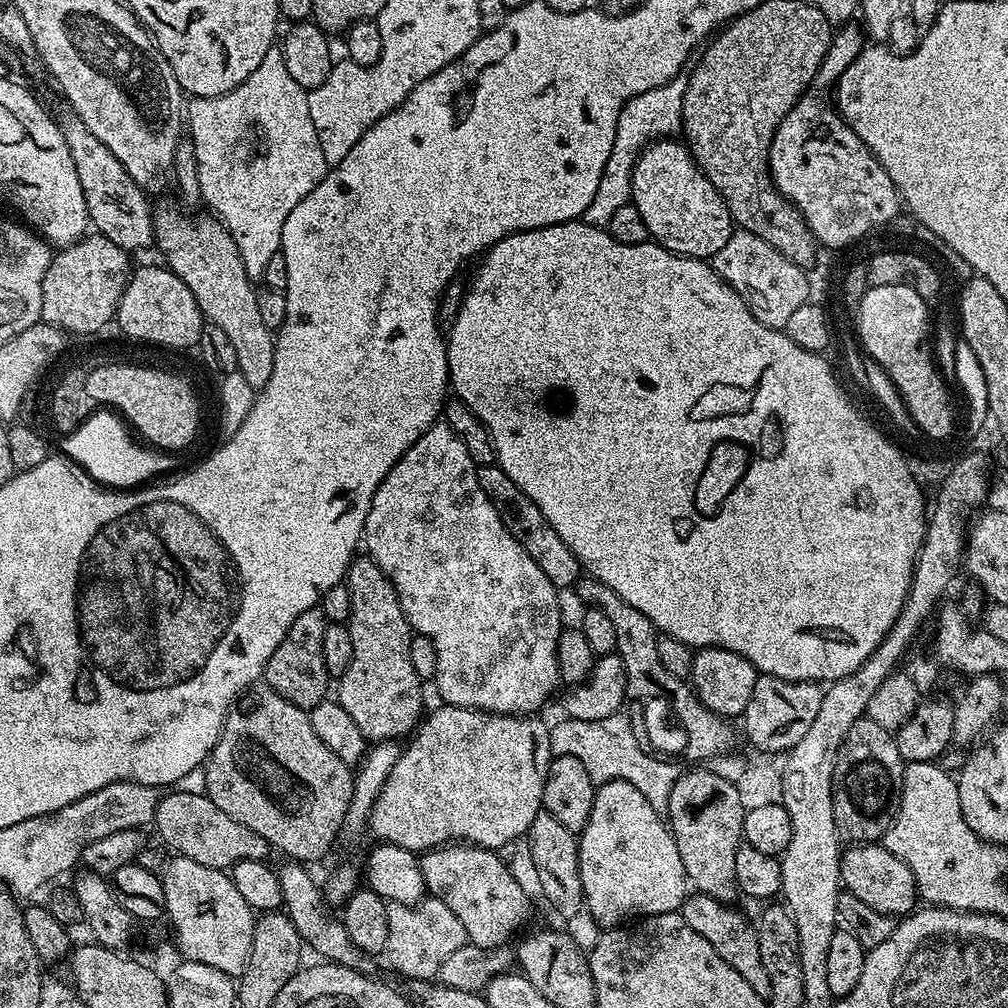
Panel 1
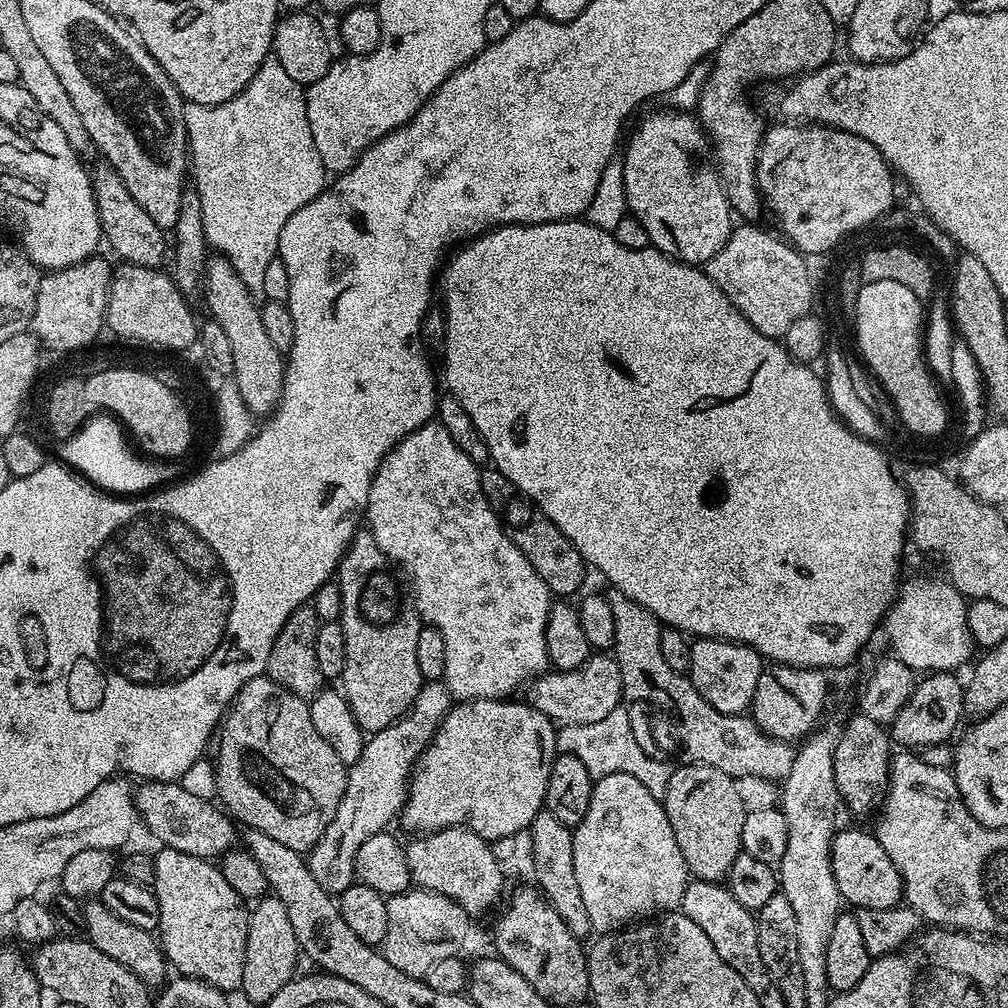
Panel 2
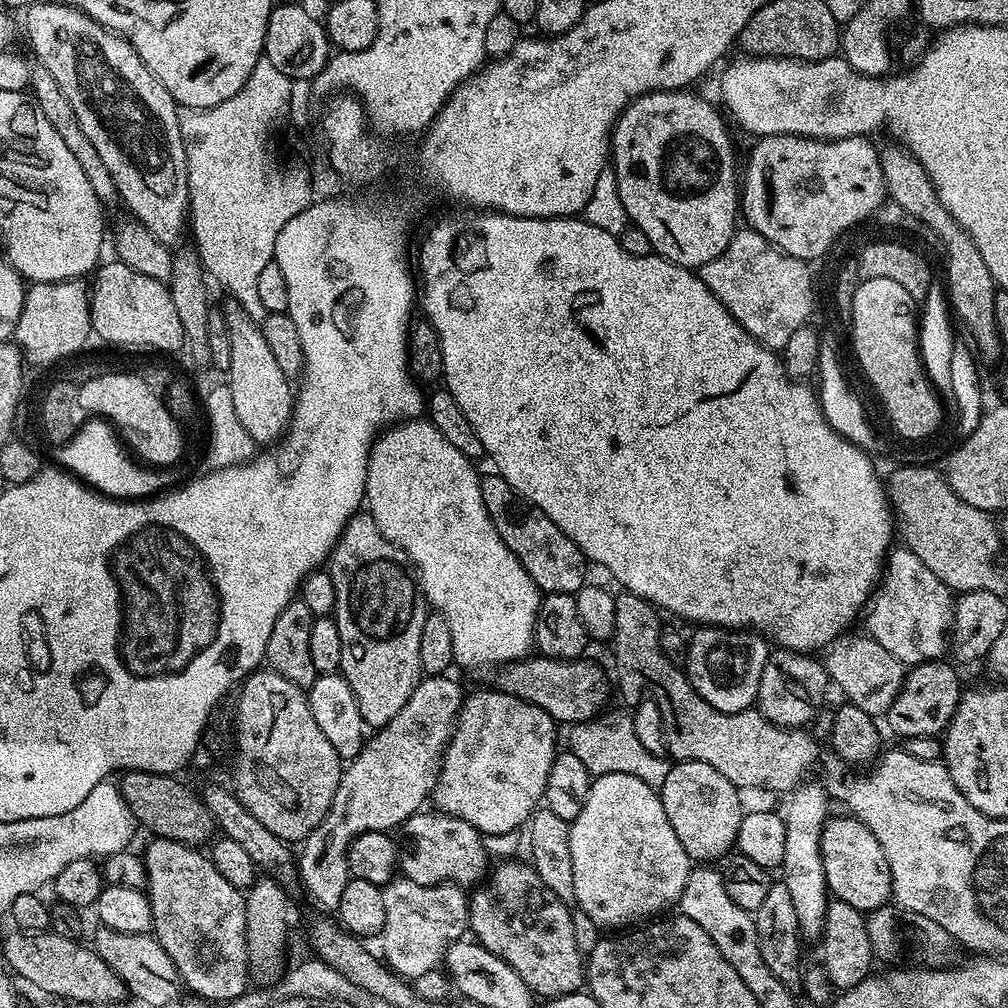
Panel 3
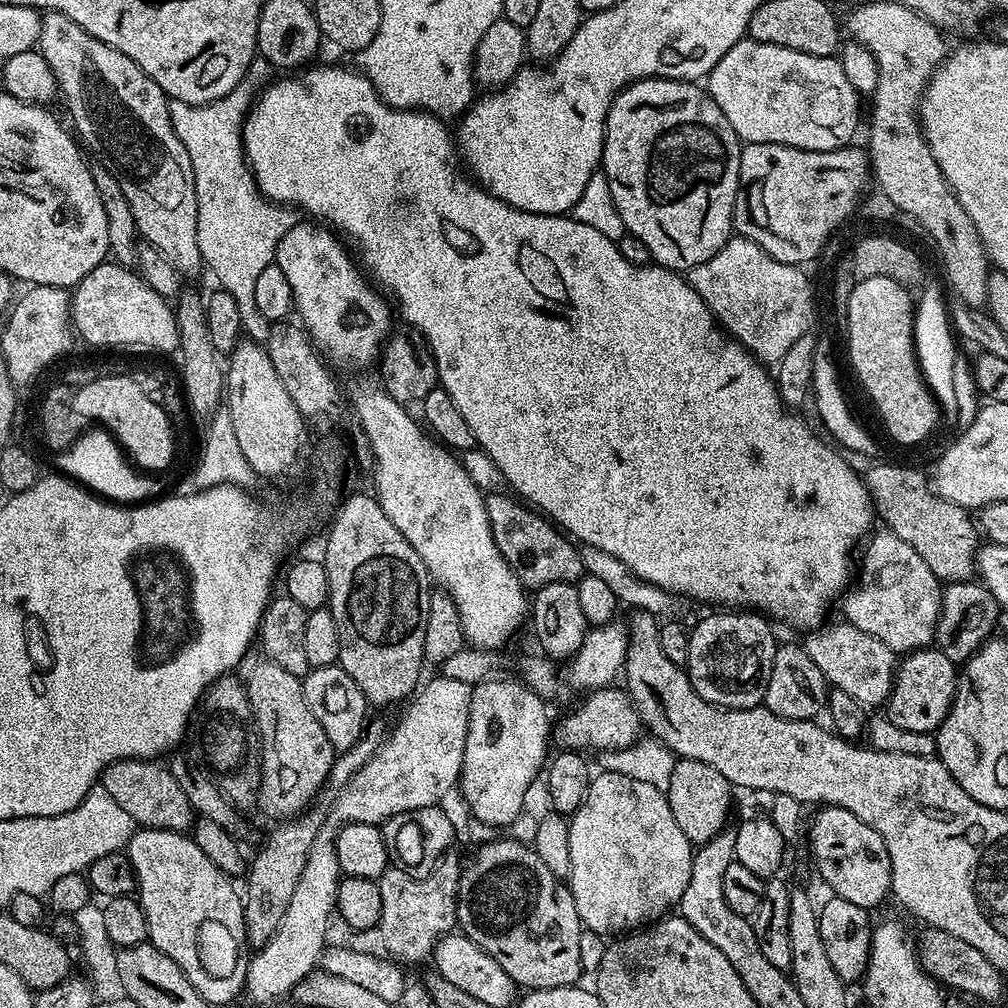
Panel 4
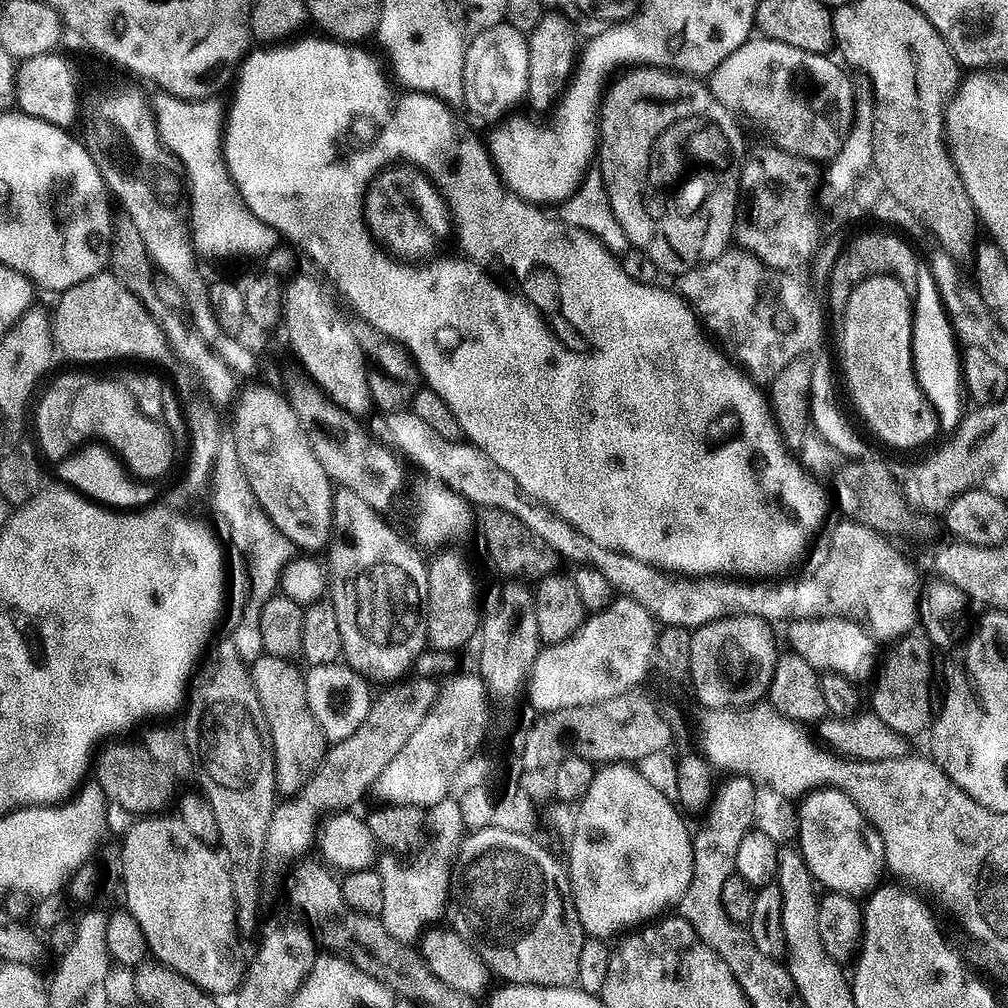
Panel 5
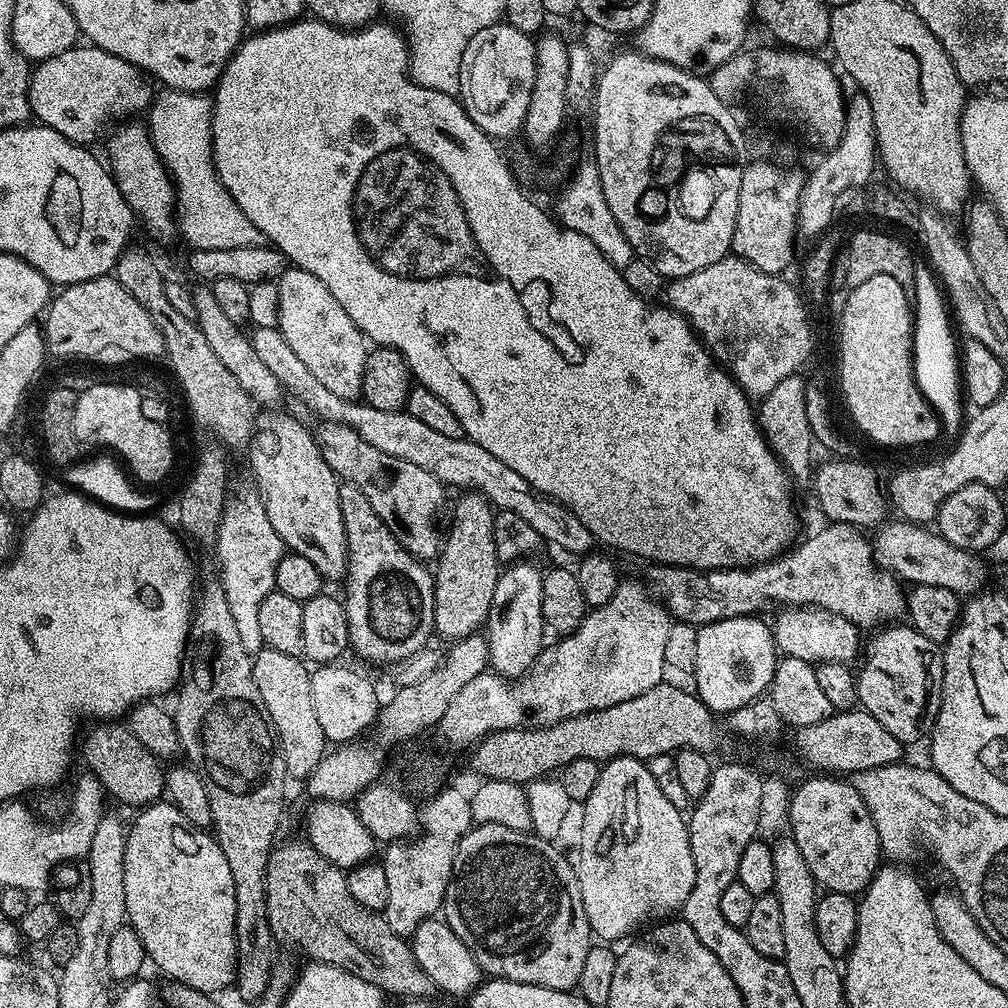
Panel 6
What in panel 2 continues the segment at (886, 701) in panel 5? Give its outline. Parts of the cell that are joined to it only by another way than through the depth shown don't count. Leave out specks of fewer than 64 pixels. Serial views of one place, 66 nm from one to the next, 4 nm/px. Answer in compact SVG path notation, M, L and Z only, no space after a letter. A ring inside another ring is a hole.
M929 672L917 679L916 689L906 698L906 706L898 710L890 725L890 736L904 750L919 750L943 744L957 735L956 727L964 715L964 684L952 672ZM956 732L956 733L955 733ZM897 740L897 741L896 741Z

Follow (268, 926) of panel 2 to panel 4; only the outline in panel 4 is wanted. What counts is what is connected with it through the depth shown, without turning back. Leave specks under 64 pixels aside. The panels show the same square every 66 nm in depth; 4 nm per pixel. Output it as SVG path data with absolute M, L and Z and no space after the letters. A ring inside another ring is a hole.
M313 803L299 816L277 823L276 829L268 836L268 841L260 848L256 857L251 857L246 868L248 889L243 889L244 902L244 934L247 943L259 950L278 930L282 922L282 914L286 914L286 906L290 906L290 897L294 895L294 886L298 886L298 878L302 874L302 866L306 864L306 854L310 854L310 846L314 846L314 838L318 838L318 830L326 819L326 808Z

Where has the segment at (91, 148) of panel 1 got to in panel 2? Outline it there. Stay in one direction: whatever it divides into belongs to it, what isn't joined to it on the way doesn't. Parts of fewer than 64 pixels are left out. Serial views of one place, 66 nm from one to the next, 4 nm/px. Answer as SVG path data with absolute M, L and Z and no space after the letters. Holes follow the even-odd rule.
M101 166L97 172L91 173L91 178L92 193L100 219L100 230L106 244L109 244L121 256L119 259L123 263L137 264L143 268L160 268L163 260L164 263L166 260L166 252L164 256L165 229L159 228L154 218L150 218L150 214L146 214L146 210L142 210L142 206L134 202L130 190L126 190L122 178L118 178L118 174L112 168Z

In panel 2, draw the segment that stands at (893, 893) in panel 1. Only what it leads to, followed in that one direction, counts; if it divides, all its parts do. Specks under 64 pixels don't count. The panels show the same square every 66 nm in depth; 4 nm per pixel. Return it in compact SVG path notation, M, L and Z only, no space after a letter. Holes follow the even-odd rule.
M860 828L837 831L832 837L832 869L841 901L849 900L856 908L894 908L901 903L902 878L871 831L863 832Z

